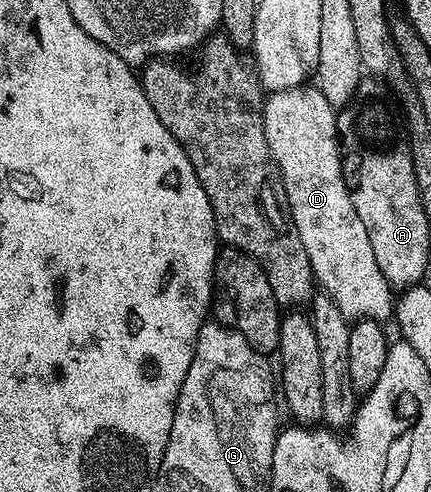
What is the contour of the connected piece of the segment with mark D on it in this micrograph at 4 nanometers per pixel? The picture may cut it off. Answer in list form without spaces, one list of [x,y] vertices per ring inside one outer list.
[[[300,86],[270,93],[261,111],[265,142],[269,142],[271,157],[279,168],[287,210],[297,226],[301,246],[309,254],[316,285],[337,302],[337,310],[347,320],[390,321],[393,289],[385,274],[381,274],[377,258],[373,258],[373,242],[365,234],[365,222],[353,210],[351,192],[343,177],[343,158],[339,155],[336,108],[318,86]]]

